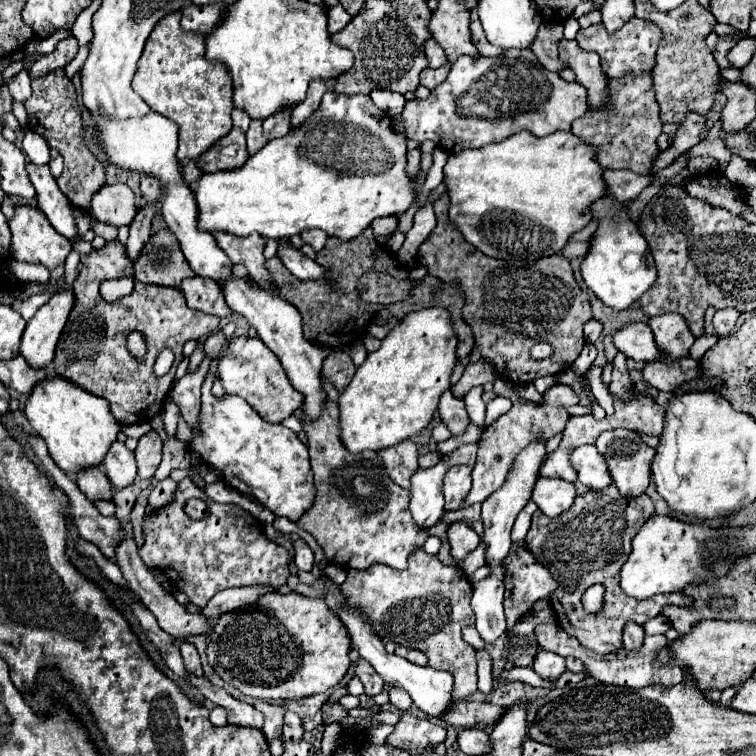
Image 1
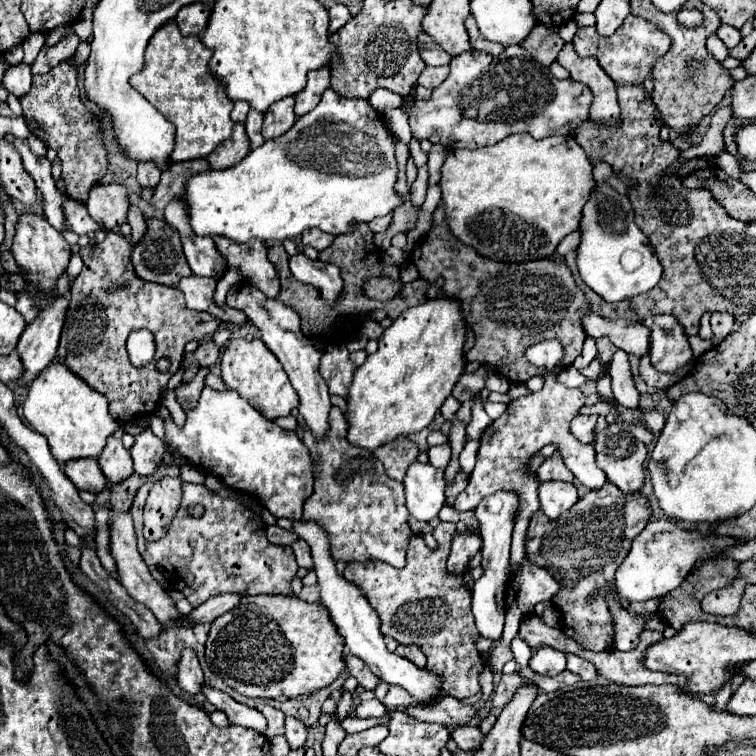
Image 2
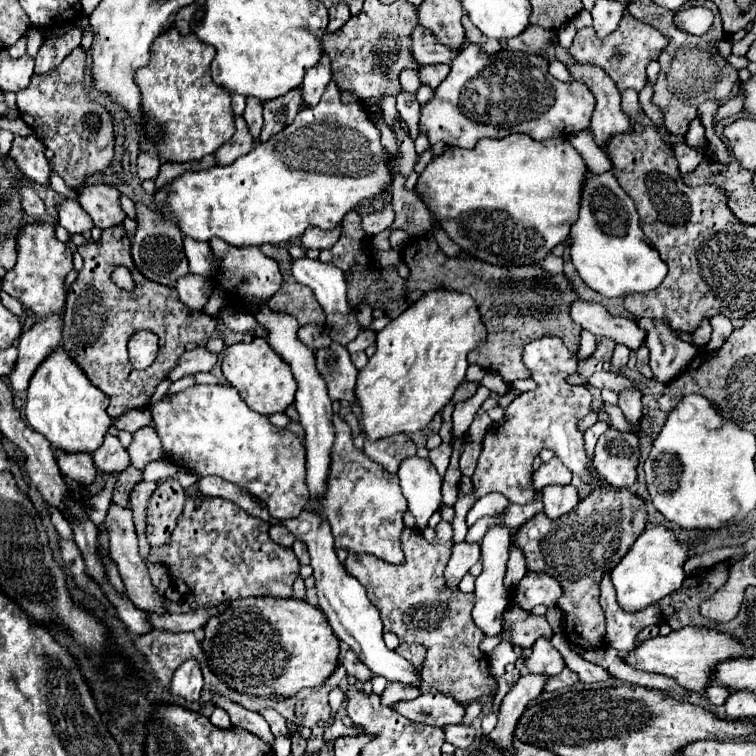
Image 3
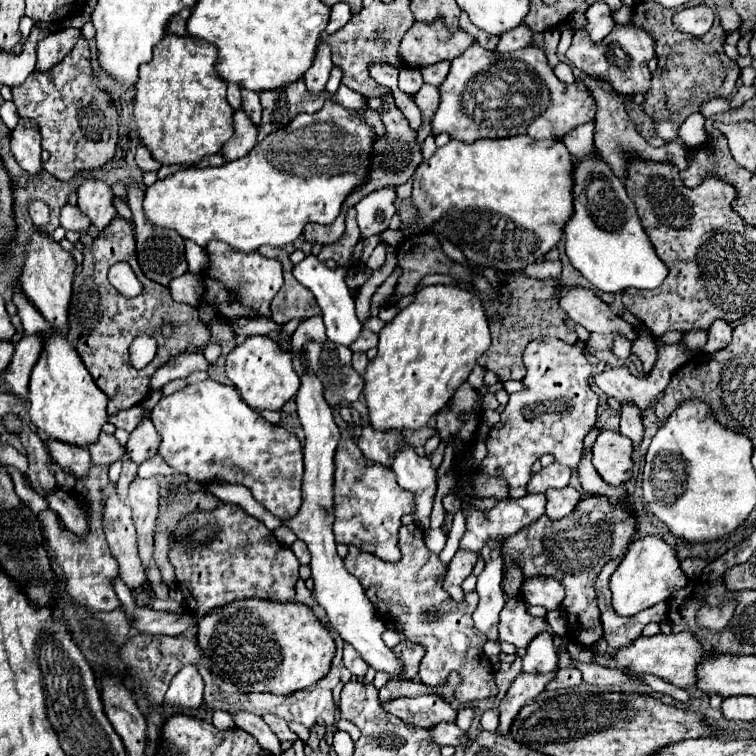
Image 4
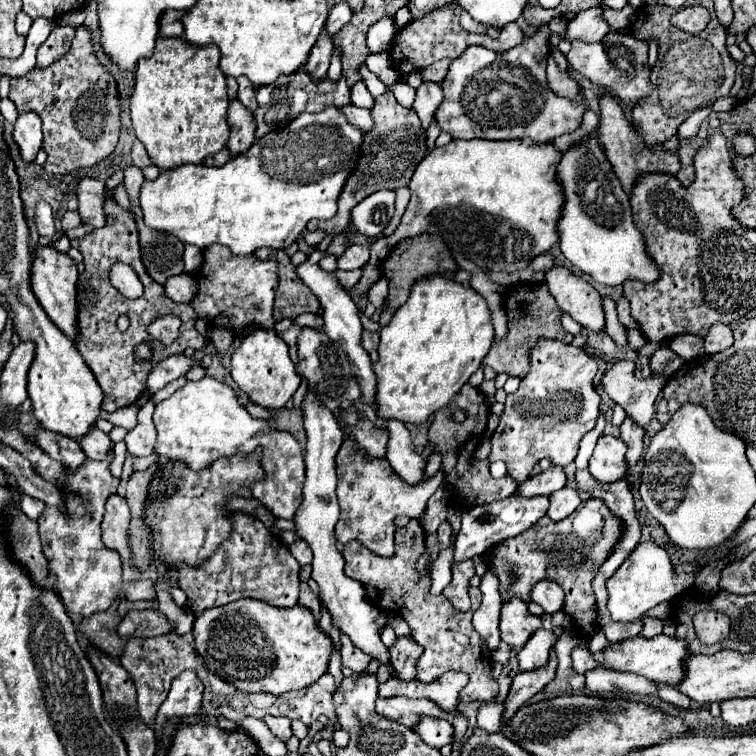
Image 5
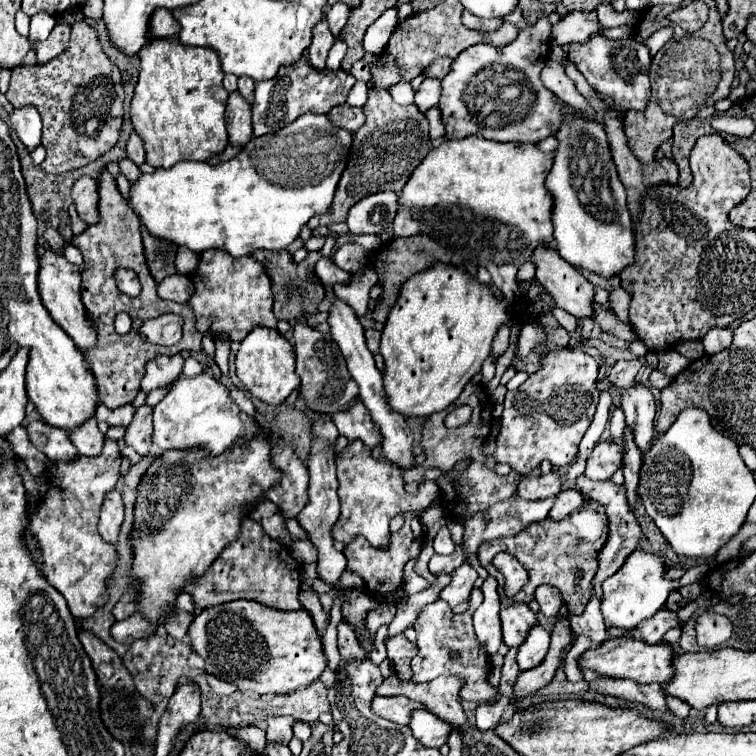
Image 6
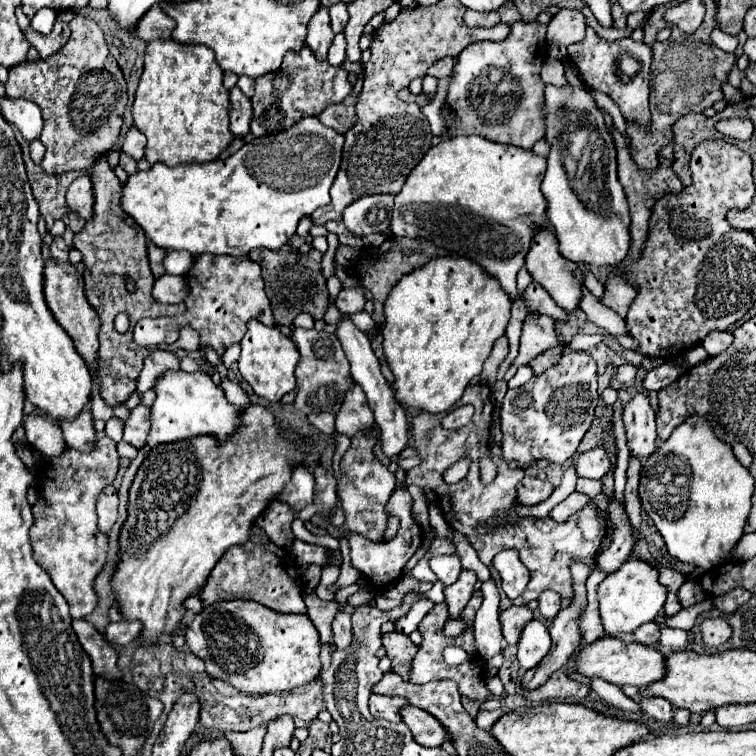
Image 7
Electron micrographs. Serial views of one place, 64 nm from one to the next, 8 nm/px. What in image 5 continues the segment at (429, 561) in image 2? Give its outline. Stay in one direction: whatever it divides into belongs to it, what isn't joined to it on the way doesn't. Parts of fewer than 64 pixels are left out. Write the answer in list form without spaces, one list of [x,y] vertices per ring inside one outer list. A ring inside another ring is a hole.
[[[410,520],[408,526],[396,530],[396,556],[382,558],[370,552],[368,548],[360,546],[360,542],[348,542],[344,550],[346,560],[346,574],[350,578],[356,578],[364,590],[366,596],[380,608],[392,614],[400,614],[410,630],[412,638],[424,648],[424,654],[420,656],[416,668],[418,668],[418,680],[430,684],[432,680],[438,680],[444,672],[456,670],[468,674],[469,682],[461,690],[459,700],[463,702],[480,700],[492,700],[498,694],[498,682],[490,676],[490,658],[488,648],[482,642],[480,634],[472,628],[472,612],[480,606],[480,590],[470,590],[472,606],[468,612],[456,612],[448,598],[444,594],[432,596],[430,592],[430,560],[426,566],[426,576],[416,572],[418,558],[426,552],[424,546],[424,530],[418,524],[418,520]]]

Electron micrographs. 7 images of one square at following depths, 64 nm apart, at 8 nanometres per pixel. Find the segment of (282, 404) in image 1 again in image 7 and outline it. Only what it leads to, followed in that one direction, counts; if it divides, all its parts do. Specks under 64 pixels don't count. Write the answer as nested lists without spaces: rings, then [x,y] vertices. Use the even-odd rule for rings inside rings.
[[[258,320],[248,322],[248,332],[240,342],[240,360],[238,360],[238,370],[240,376],[252,386],[254,394],[260,398],[266,398],[268,402],[278,402],[284,394],[296,388],[296,376],[294,368],[298,364],[298,352],[296,344],[286,338],[278,328],[274,326],[264,326]]]

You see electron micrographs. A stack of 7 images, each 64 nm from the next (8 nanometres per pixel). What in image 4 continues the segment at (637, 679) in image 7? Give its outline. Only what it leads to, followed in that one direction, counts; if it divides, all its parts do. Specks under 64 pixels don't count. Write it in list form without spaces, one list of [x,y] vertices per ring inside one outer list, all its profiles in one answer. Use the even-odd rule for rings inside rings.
[[[678,632],[678,634],[656,634],[650,638],[640,636],[638,640],[632,642],[632,646],[618,650],[614,654],[614,662],[620,668],[628,668],[640,674],[660,676],[678,688],[692,688],[696,684],[696,668],[700,660],[704,660],[706,656],[710,656],[710,652],[702,648],[702,644],[696,640],[694,634]]]

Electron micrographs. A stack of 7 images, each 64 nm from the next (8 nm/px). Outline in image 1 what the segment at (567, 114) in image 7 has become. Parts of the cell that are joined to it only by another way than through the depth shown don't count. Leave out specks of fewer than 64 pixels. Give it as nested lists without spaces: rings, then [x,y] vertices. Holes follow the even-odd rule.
[[[604,196],[592,204],[592,214],[600,218],[600,226],[590,238],[590,250],[582,260],[582,278],[586,286],[610,308],[626,310],[636,302],[654,282],[656,268],[648,244],[638,226],[630,220],[628,208],[618,200]]]

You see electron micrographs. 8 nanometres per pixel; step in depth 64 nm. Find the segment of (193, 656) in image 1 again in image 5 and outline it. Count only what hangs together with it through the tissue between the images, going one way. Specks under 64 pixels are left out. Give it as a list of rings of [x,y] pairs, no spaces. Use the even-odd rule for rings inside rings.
[[[184,670],[180,676],[176,676],[176,680],[172,680],[168,698],[162,702],[158,710],[156,726],[164,726],[166,720],[174,716],[196,714],[202,704],[202,692],[204,692],[204,684],[196,676],[196,672]]]

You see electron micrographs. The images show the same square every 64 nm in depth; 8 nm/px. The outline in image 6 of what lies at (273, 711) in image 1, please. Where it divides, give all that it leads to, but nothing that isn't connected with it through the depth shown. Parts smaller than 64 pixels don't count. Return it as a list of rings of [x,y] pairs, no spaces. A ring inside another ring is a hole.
[[[270,716],[266,718],[266,740],[288,744],[292,738],[292,716]]]

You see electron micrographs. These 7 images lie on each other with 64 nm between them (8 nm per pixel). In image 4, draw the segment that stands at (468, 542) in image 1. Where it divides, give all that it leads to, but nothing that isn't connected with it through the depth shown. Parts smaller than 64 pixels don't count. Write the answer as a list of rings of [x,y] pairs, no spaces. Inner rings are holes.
[[[458,548],[456,556],[452,558],[452,564],[448,564],[448,572],[444,576],[444,590],[456,602],[460,602],[464,598],[464,592],[462,592],[460,586],[462,586],[464,578],[472,572],[476,560],[478,560],[478,554],[474,554],[474,552],[462,552],[462,548]]]

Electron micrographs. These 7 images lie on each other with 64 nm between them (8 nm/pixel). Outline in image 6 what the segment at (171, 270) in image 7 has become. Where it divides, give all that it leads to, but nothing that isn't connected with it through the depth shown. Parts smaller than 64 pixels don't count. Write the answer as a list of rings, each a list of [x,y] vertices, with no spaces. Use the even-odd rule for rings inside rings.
[[[180,248],[176,256],[176,268],[180,274],[192,274],[196,264],[200,262],[200,254],[192,252],[190,248]]]

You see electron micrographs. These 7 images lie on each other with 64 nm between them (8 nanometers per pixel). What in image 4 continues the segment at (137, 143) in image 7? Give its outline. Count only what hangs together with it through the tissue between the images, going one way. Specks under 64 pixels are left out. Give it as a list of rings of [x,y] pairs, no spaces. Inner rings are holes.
[[[138,146],[138,152],[136,152],[136,164],[142,172],[156,172],[160,168],[160,164],[152,158],[152,154],[148,152],[148,148],[144,146]]]

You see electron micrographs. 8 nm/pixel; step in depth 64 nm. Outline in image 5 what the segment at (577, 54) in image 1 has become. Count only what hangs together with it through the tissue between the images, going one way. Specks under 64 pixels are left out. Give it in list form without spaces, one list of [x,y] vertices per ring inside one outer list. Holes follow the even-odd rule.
[[[602,94],[600,96],[600,124],[598,124],[596,132],[600,132],[600,146],[604,146],[604,154],[610,160],[616,176],[622,182],[622,188],[628,194],[630,194],[630,190],[636,184],[636,178],[640,174],[646,174],[646,172],[668,172],[668,174],[676,174],[680,170],[678,150],[670,152],[670,150],[652,150],[652,148],[648,148],[640,140],[640,134],[632,128],[630,120],[624,116],[622,104],[616,100],[616,96],[608,96],[608,94]]]

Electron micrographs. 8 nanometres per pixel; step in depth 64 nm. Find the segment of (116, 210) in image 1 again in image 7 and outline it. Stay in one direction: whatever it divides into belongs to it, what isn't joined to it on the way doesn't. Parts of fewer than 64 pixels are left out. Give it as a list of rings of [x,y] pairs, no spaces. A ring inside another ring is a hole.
[[[80,176],[76,178],[66,194],[68,206],[72,212],[80,214],[84,220],[92,218],[92,206],[94,206],[94,190],[89,176]]]

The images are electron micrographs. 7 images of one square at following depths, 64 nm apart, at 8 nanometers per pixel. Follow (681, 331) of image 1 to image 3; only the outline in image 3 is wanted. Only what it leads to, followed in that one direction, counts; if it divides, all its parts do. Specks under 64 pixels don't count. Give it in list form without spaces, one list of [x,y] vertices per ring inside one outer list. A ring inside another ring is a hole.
[[[640,318],[638,324],[648,328],[646,344],[652,344],[652,372],[658,382],[670,382],[696,356],[696,348],[678,338],[678,332],[666,320]]]

